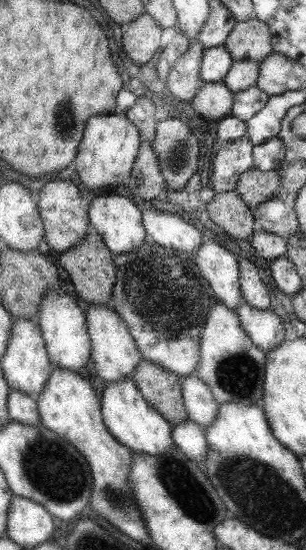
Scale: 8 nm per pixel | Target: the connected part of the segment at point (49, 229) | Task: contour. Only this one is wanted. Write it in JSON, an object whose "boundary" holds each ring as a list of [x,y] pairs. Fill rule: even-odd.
{"boundary":[[[53,180],[47,182],[40,191],[36,193],[38,199],[39,216],[43,220],[43,238],[49,248],[53,248],[58,253],[63,253],[67,249],[79,243],[83,235],[87,235],[87,204],[79,196],[79,188],[71,182],[63,180]]]}

